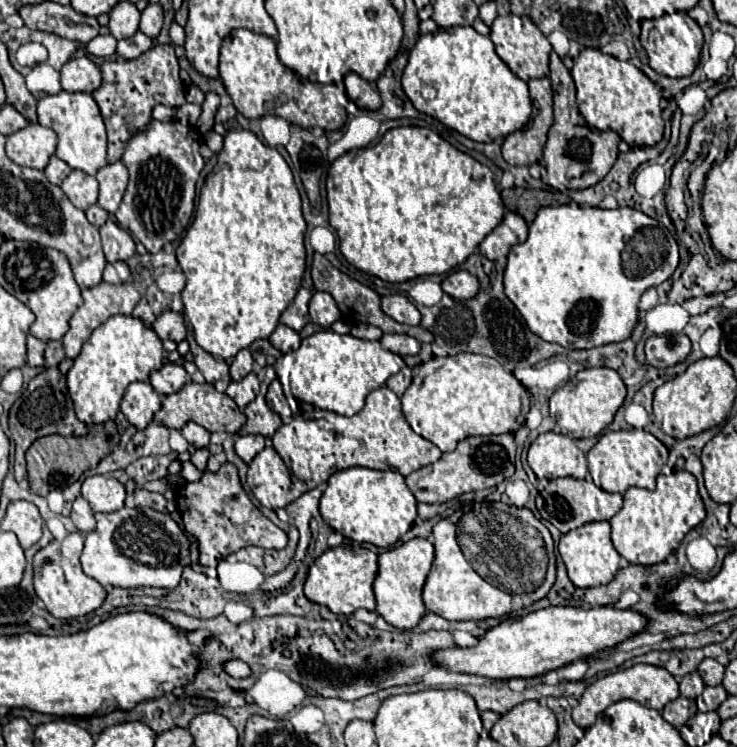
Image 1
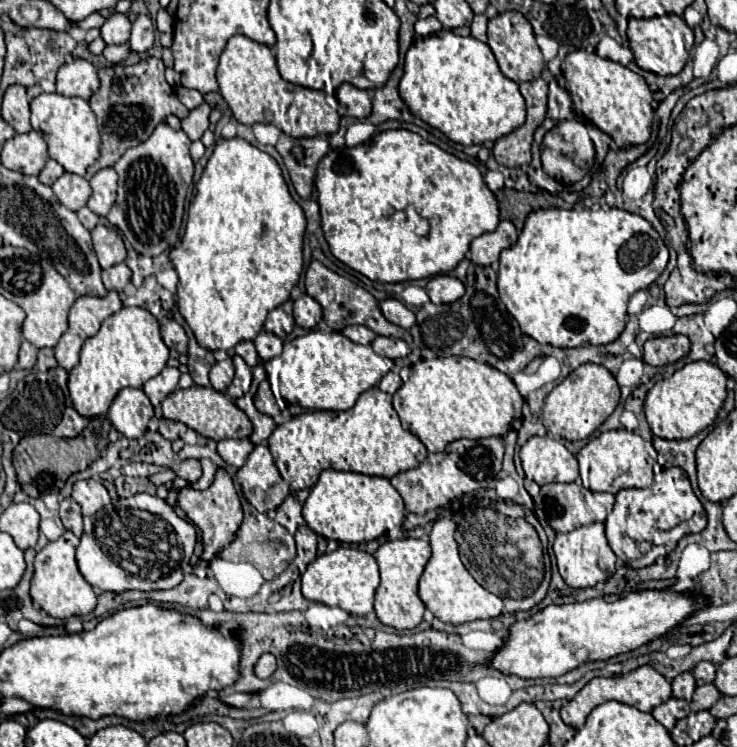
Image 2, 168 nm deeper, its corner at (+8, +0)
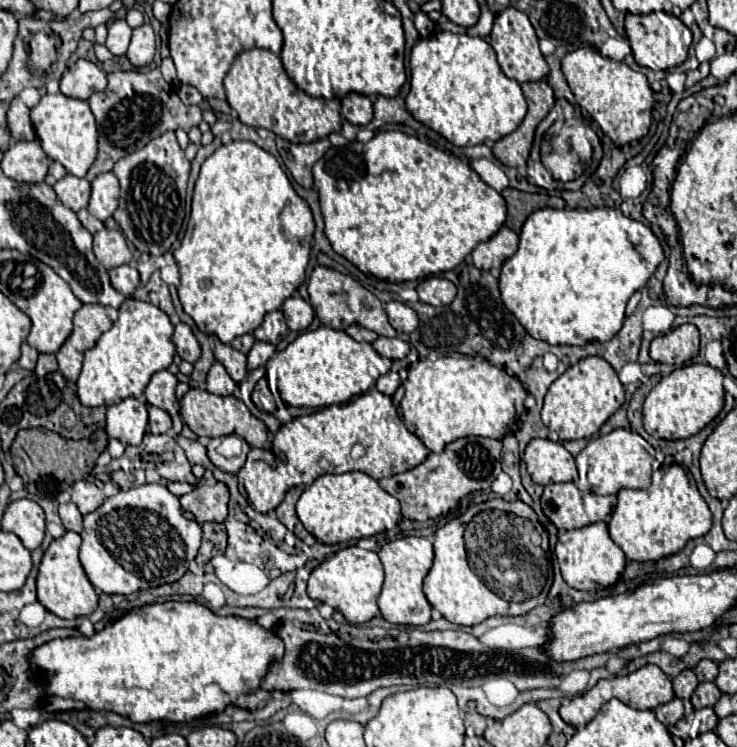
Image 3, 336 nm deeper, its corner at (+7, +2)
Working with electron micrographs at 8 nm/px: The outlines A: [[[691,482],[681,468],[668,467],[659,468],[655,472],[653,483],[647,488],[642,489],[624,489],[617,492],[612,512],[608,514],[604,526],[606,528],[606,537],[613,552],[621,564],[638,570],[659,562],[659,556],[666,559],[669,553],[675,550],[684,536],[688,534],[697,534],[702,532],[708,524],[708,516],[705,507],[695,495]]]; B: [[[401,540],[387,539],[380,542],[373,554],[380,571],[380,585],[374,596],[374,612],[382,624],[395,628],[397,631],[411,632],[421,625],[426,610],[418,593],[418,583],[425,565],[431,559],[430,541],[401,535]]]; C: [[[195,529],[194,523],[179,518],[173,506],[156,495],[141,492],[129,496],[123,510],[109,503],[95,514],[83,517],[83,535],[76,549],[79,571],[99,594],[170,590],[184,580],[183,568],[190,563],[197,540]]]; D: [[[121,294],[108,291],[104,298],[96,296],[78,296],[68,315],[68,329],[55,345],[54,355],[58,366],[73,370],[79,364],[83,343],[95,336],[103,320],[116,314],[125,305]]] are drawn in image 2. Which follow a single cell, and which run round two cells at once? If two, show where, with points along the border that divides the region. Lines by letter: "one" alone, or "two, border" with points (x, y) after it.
A: one
B: one
C: one
D: one

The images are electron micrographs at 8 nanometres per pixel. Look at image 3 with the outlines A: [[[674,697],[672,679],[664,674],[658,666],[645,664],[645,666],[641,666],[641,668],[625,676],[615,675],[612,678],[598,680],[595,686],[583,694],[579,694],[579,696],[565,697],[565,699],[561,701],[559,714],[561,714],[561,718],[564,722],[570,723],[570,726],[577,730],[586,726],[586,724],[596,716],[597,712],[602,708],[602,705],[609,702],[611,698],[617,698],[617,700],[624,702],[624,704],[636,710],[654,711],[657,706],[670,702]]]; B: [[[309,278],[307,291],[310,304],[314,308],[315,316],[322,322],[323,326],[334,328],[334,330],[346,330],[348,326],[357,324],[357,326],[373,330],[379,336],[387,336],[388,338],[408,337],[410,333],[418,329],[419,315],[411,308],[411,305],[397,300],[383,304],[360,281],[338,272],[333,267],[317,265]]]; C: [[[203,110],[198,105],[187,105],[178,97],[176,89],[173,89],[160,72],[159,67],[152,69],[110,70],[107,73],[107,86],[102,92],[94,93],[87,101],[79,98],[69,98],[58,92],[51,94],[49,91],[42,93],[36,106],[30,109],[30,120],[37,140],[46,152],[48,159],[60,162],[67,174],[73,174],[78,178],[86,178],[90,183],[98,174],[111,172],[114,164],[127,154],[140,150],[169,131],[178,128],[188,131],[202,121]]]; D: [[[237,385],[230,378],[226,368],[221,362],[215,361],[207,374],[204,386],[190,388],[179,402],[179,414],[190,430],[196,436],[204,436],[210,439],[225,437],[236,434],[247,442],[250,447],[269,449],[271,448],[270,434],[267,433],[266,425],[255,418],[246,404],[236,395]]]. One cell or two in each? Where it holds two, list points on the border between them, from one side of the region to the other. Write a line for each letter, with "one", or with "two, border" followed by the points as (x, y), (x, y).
A: one
B: two, border (384, 304), (388, 321), (398, 335)
C: two, border (87, 100), (97, 128), (97, 152), (85, 177)
D: two, border (202, 387), (222, 395), (235, 394)

